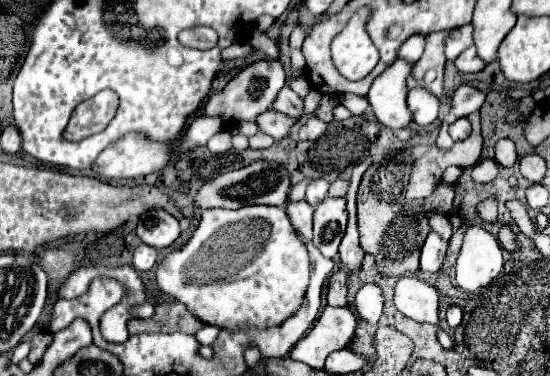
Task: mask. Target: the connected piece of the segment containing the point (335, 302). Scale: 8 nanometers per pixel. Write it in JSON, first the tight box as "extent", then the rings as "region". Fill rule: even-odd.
{"extent":[327,264,351,306],"region":[[[339,264],[339,270],[341,272],[333,272],[333,276],[329,278],[329,288],[327,288],[329,306],[347,306],[347,276],[345,274],[351,274],[351,272],[343,264]]]}

